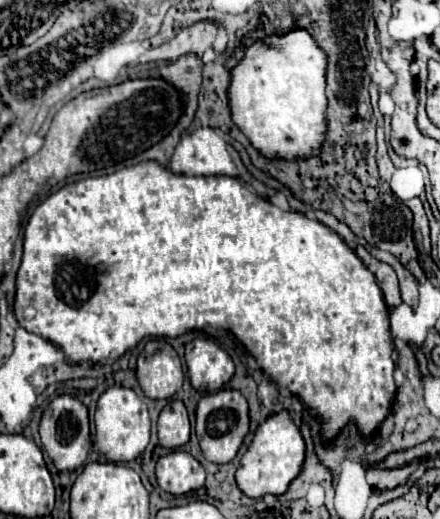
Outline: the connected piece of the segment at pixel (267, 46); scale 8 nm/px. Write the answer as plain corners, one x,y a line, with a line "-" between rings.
306,28
256,40
230,70
228,104
232,122
264,158
300,160
318,156
328,132
326,72
326,52

